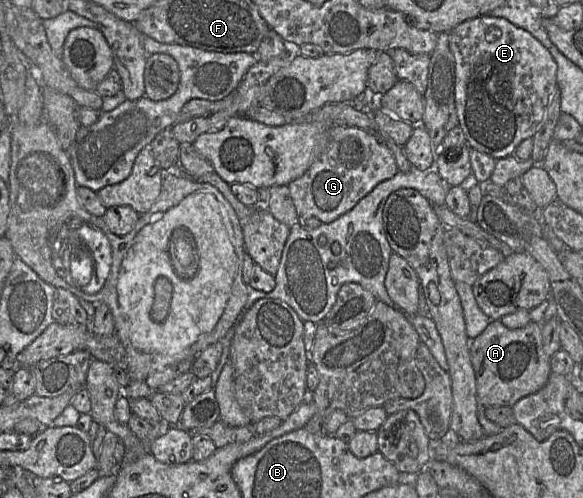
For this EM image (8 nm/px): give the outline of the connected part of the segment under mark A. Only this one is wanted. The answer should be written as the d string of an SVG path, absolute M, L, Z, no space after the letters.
M500 320L491 321L485 331L471 341L470 356L476 377L477 400L482 408L512 408L522 398L541 390L552 373L551 358L545 354L543 348L540 323L530 322L520 329L508 329Z

